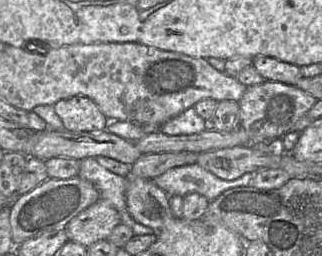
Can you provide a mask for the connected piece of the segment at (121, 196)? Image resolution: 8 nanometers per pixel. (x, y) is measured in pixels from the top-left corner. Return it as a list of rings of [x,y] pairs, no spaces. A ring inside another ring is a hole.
[[[93,157],[80,160],[78,177],[89,181],[98,189],[100,200],[106,200],[112,204],[120,215],[121,224],[129,226],[135,236],[153,234],[150,227],[136,222],[127,210],[126,189],[129,178],[112,173]]]

